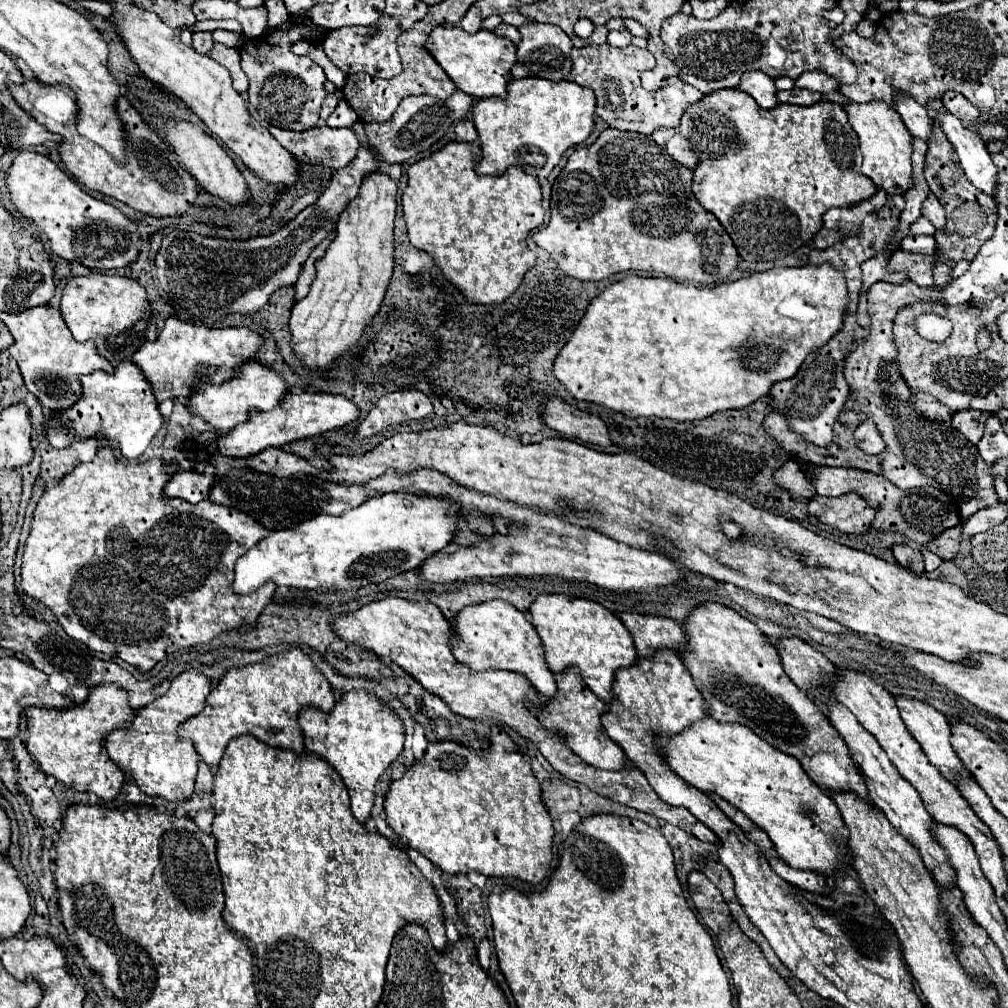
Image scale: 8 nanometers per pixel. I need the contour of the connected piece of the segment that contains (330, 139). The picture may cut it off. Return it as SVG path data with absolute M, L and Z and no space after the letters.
M327 125L313 127L309 131L287 131L269 127L269 133L289 149L297 159L321 163L331 169L345 167L359 149L359 139L353 129L331 129Z

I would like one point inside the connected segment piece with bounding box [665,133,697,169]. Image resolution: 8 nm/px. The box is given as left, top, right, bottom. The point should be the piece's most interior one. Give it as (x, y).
(677, 147)

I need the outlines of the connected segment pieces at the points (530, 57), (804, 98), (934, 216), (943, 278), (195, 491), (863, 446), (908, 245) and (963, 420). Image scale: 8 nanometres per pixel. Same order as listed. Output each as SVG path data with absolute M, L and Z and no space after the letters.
M531 23L531 25L521 25L521 43L517 45L517 65L511 69L511 79L523 79L523 77L541 77L549 81L563 81L569 77L571 71L571 49L573 43L571 39L559 29L557 25L547 25L547 23Z
M789 89L789 91L779 91L777 93L779 103L793 103L793 105L815 105L821 101L821 93L813 93L807 89Z
M931 191L927 193L927 199L925 199L923 207L921 207L921 213L923 213L923 217L927 217L937 229L943 229L943 227L945 227L945 211L941 209L941 203L937 201L937 197L935 197Z
M937 263L935 269L933 269L933 275L935 275L935 283L937 285L947 285L953 281L953 275L951 275L951 267L947 263Z
M209 465L205 473L195 471L177 471L173 479L165 487L165 495L179 497L189 503L199 503L201 499L209 497L209 489L213 487L215 469Z
M867 419L865 423L861 423L855 431L855 441L857 441L857 447L869 455L877 455L885 449L885 443L879 435L879 431L875 429L875 423L871 419Z
M909 235L901 243L901 249L923 253L923 255L931 255L931 253L935 253L937 245L935 245L935 239L931 235Z
M969 409L969 411L955 413L951 425L959 433L963 433L971 443L979 443L979 439L983 437L983 429L985 429L985 423L987 423L989 417L991 417L991 413Z

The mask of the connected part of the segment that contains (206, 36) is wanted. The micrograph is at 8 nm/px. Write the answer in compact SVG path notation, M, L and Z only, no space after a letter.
M193 33L193 49L195 49L195 51L207 55L211 47L213 47L211 33Z

